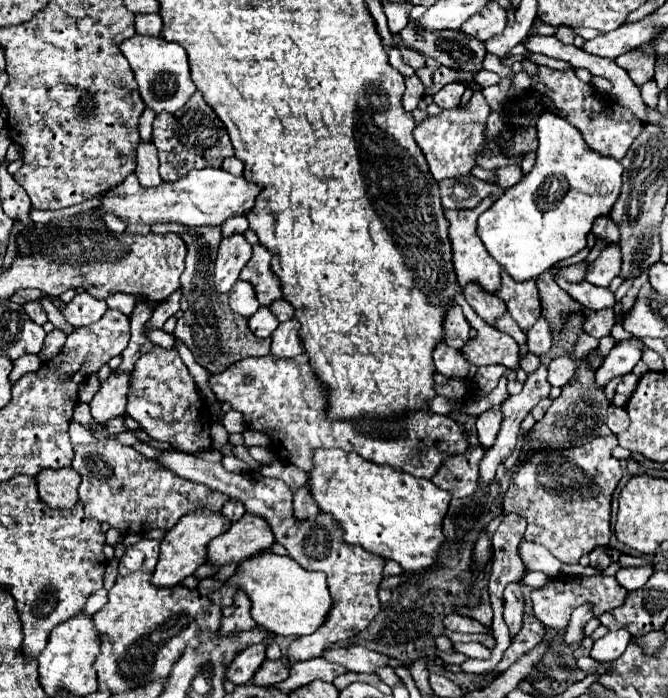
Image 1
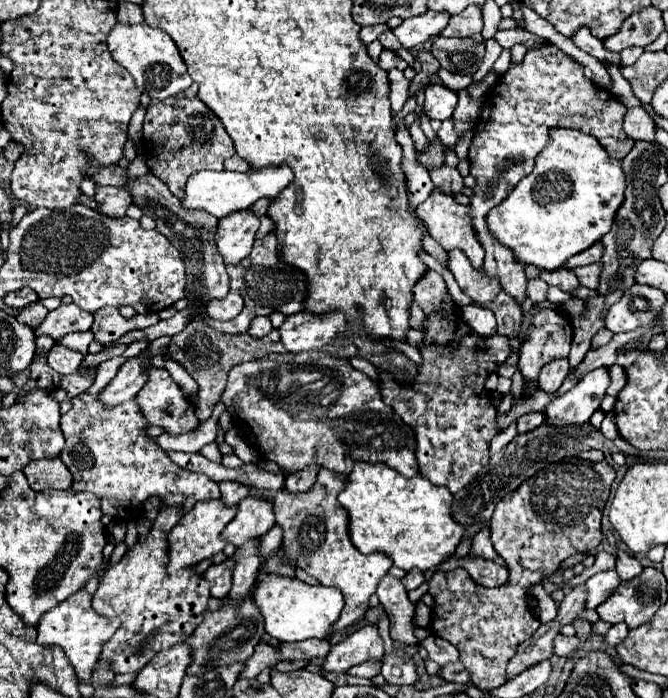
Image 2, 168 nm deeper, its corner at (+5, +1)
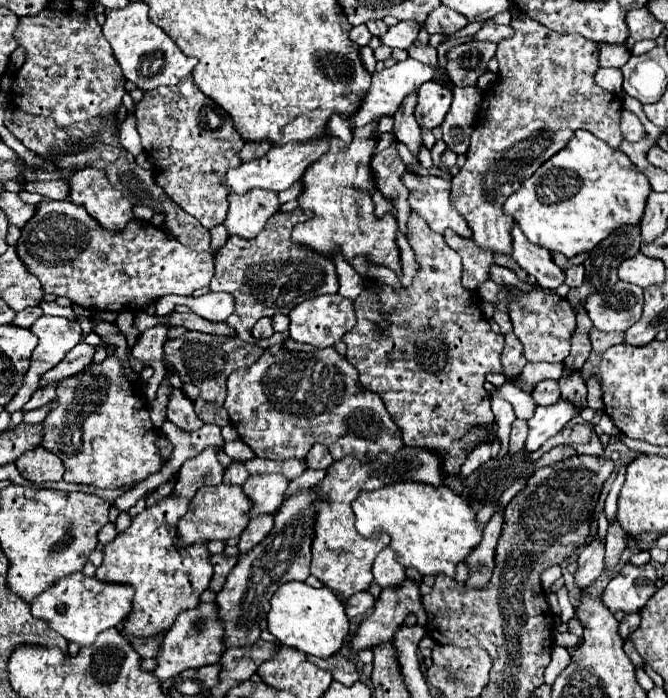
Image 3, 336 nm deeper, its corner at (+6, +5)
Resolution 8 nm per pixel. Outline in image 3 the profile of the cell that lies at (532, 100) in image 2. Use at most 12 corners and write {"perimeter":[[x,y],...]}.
{"perimeter":[[528,15],[498,43],[452,207],[512,257],[500,205],[578,129],[620,149],[596,43]]}

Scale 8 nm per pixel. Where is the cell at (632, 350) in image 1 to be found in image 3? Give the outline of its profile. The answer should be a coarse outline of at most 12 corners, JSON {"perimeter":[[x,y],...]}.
{"perimeter":[[568,399],[538,405],[526,449],[554,437],[580,407]]}

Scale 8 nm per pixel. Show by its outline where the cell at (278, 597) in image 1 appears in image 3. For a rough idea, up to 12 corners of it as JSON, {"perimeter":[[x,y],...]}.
{"perimeter":[[300,581],[270,599],[268,631],[282,645],[330,657],[348,635],[328,587]]}

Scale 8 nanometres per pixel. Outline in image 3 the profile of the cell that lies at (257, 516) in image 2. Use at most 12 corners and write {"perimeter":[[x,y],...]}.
{"perimeter":[[250,475],[242,487],[252,501],[248,517],[274,513],[288,479]]}

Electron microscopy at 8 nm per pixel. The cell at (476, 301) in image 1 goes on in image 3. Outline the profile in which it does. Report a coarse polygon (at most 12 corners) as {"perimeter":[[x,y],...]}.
{"perimeter":[[454,231],[446,243],[462,257],[462,285],[478,291],[490,279],[494,255]]}

